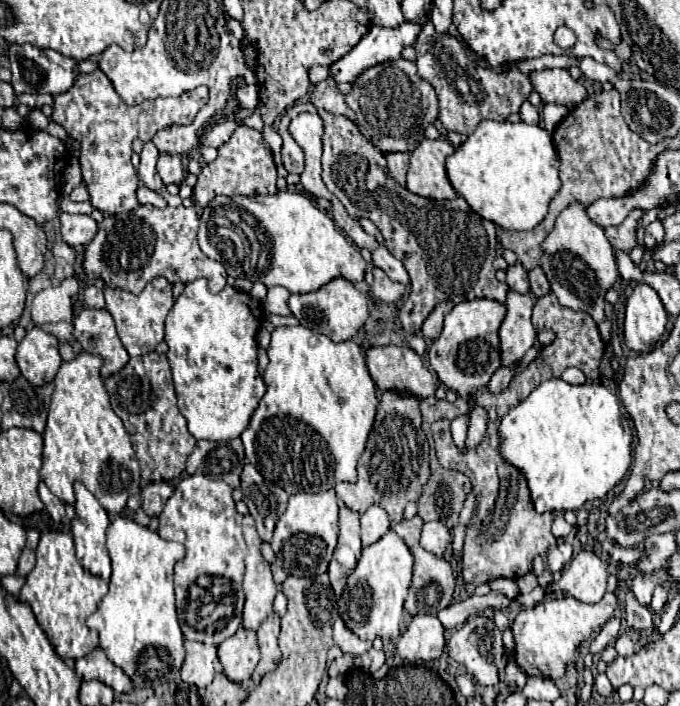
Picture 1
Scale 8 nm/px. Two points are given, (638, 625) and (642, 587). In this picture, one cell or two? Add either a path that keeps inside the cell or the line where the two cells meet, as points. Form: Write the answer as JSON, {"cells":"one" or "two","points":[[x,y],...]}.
{"cells":"two","points":[[629,587],[632,589],[632,592],[634,592],[634,594],[636,595],[636,598],[642,604],[644,604],[644,606],[649,606]]}

